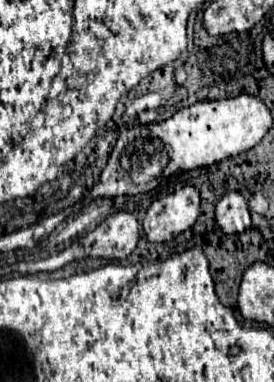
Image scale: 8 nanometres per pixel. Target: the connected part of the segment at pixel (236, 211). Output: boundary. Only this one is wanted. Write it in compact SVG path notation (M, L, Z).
M225 193L215 207L215 221L223 233L243 233L251 225L249 207L241 193Z

